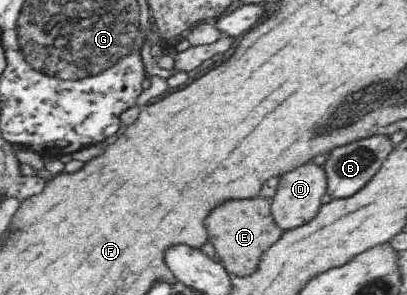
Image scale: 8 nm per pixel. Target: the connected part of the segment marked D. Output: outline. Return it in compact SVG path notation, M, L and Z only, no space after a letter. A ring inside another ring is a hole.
M312 161L297 165L296 168L289 169L288 172L279 176L276 194L271 199L271 211L280 229L288 231L303 226L312 222L320 214L320 207L323 206L322 196L327 193L328 179L323 164L314 164Z

